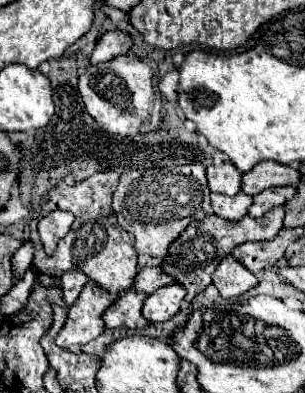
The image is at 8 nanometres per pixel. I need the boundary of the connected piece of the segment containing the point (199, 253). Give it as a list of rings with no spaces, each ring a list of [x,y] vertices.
[[[282,205],[270,209],[268,213],[264,213],[258,219],[246,215],[242,219],[238,219],[238,221],[226,221],[226,219],[220,219],[218,215],[210,215],[206,219],[202,219],[202,221],[194,221],[174,241],[174,245],[170,245],[170,255],[164,259],[162,269],[168,275],[172,275],[174,279],[178,279],[180,285],[186,287],[186,291],[188,291],[186,301],[190,303],[192,297],[202,293],[212,283],[212,273],[214,273],[216,265],[222,261],[222,257],[226,257],[236,245],[240,245],[244,241],[268,241],[268,239],[274,239],[278,235],[278,231],[284,227],[282,221],[284,221],[284,207]]]

